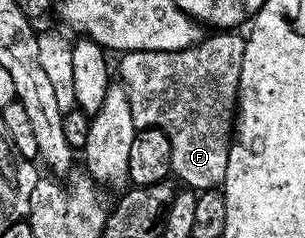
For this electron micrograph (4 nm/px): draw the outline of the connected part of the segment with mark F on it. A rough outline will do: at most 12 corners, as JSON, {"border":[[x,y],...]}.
{"border":[[246,39],[120,55],[138,130],[172,177],[225,181]]}

